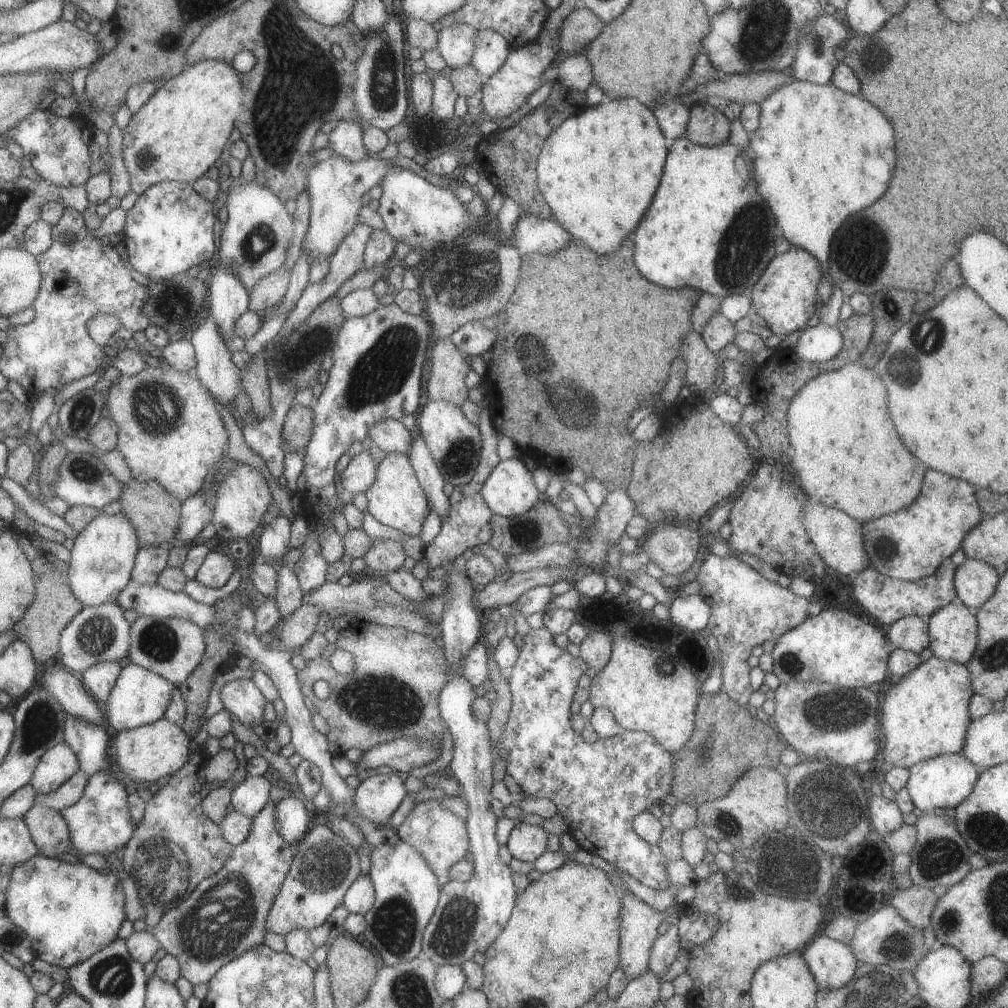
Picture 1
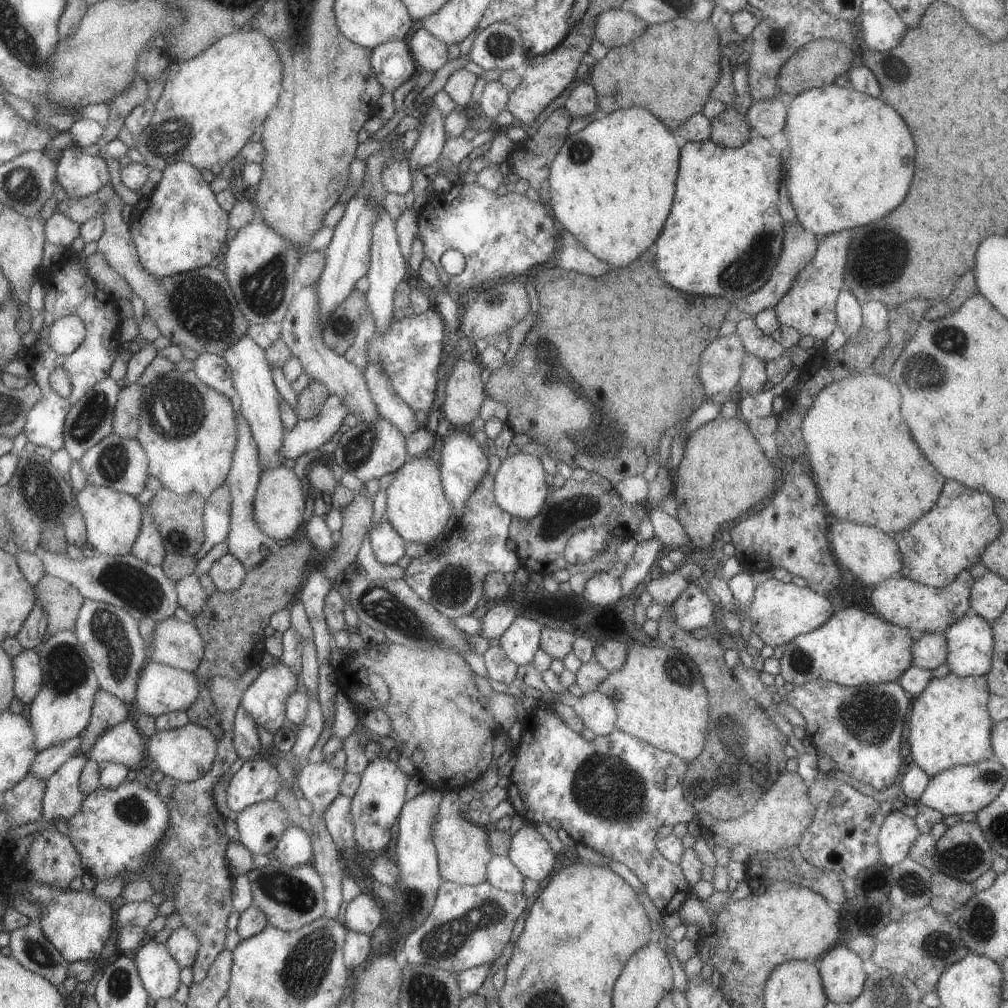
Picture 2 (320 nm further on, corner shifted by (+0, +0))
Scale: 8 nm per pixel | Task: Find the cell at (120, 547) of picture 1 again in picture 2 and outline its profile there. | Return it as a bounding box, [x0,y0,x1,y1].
[74,485,141,555]

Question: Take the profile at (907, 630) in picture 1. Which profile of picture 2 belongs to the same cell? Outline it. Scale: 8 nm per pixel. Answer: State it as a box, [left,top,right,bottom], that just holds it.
[910,633,946,671]

